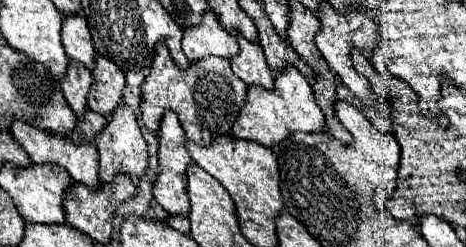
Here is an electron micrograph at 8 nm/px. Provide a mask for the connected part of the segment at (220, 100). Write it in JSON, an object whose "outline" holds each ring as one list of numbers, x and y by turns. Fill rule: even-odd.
{"outline":[[158,42,154,48,154,58,150,66,150,74,144,78,142,86,142,120,144,124,158,134,158,124,166,108,178,114,178,120,188,136,188,140,198,144,210,144,214,136,226,136,232,130,238,112,242,110,246,84,232,72,230,62,218,56,206,56,202,60,190,62,186,70,180,70,172,60,164,42]]}

